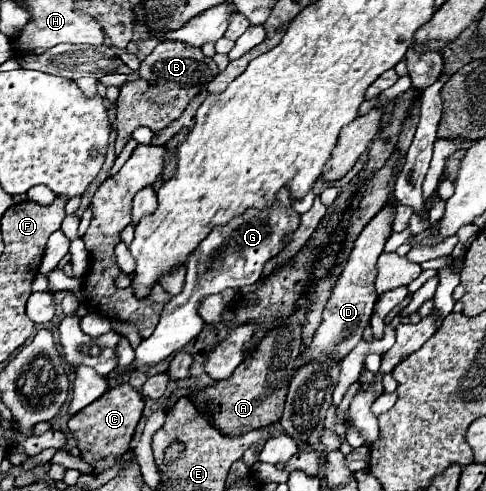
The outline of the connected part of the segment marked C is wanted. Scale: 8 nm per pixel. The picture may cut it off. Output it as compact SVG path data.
M120 384L106 390L98 400L94 400L68 420L68 432L76 440L82 460L94 468L92 474L100 474L102 470L114 468L118 460L126 454L136 424L142 418L142 410L144 410L142 394L134 390L130 384Z

